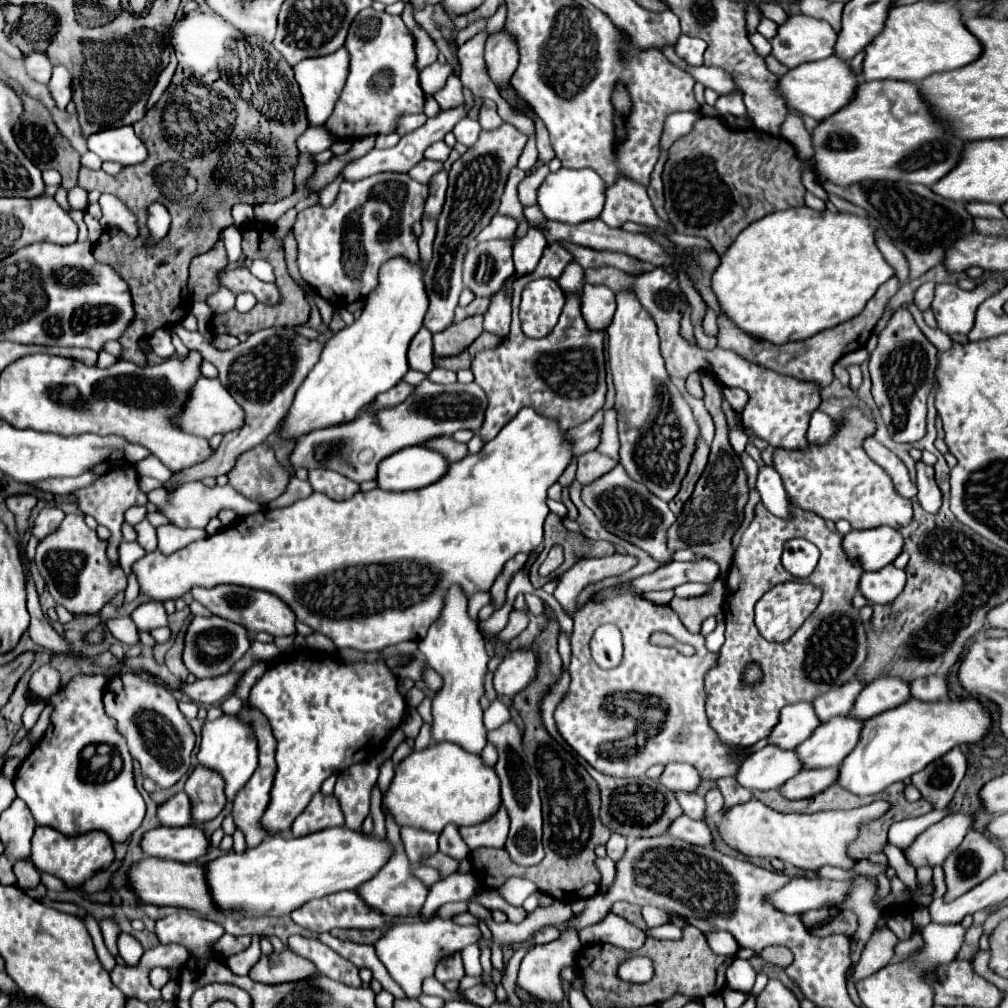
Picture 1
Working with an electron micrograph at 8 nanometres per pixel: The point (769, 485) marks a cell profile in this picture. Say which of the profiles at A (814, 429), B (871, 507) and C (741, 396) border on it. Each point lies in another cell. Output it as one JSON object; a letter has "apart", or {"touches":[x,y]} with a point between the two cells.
{"A":"apart","B":{"touches":[782,482]},"C":"apart"}

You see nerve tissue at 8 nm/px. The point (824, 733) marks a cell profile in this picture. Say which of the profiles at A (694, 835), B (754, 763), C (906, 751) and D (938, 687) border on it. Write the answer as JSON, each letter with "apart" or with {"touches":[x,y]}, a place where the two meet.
{"A":"apart","B":{"touches":[798,759]},"C":{"touches":[853,747]},"D":"apart"}

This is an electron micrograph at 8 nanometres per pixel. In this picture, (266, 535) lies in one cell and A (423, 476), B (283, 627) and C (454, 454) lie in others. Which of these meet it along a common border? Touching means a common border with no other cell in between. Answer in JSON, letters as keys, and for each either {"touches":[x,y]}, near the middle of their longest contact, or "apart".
{"A":{"touches":[416,488]},"B":{"touches":[254,589]},"C":{"touches":[459,459]}}

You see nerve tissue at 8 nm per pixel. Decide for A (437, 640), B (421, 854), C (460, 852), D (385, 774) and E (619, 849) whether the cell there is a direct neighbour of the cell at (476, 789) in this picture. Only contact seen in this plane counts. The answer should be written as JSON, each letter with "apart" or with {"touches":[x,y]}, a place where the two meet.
{"A":{"touches":[458,745]},"B":{"touches":[419,830]},"C":{"touches":[447,825]},"D":{"touches":[391,779]},"E":"apart"}

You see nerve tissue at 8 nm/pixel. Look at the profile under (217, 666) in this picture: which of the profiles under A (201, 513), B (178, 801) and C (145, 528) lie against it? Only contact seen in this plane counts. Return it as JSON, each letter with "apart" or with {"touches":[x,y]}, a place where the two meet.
{"A":"apart","B":"apart","C":"apart"}

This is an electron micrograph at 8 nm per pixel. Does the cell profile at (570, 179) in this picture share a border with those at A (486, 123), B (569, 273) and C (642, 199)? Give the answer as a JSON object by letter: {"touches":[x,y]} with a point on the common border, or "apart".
{"A":"apart","B":"apart","C":{"touches":[603,202]}}

